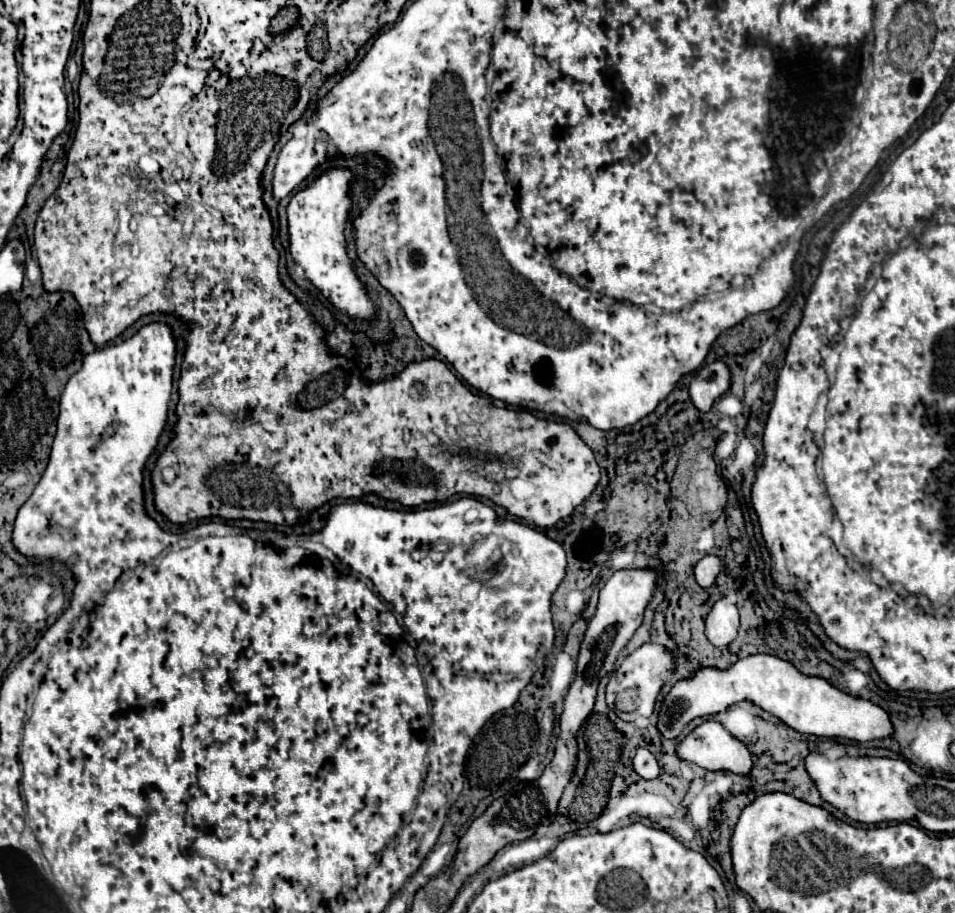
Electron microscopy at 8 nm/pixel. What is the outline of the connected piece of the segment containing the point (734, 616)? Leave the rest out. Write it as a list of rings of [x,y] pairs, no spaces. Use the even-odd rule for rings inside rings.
[[[721,598],[705,619],[705,635],[713,646],[727,646],[737,637],[739,626],[738,608]]]

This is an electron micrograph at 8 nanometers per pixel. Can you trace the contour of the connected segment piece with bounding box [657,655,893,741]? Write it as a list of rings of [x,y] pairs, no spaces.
[[[751,655],[739,659],[731,669],[699,669],[693,679],[673,685],[663,699],[657,729],[667,739],[677,739],[687,723],[695,717],[715,715],[739,701],[751,701],[763,711],[779,717],[791,729],[817,737],[845,737],[853,741],[871,741],[893,735],[893,725],[885,709],[879,705],[849,695],[821,677],[803,675],[789,661],[775,655]]]

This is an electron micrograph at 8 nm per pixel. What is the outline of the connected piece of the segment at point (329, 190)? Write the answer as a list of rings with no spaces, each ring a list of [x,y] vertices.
[[[329,169],[321,175],[313,187],[299,191],[289,207],[289,243],[293,259],[305,269],[309,281],[341,311],[345,311],[353,319],[371,319],[375,315],[375,307],[367,297],[367,291],[355,271],[351,269],[351,261],[347,257],[343,229],[347,223],[351,199],[347,197],[351,171],[349,169]]]

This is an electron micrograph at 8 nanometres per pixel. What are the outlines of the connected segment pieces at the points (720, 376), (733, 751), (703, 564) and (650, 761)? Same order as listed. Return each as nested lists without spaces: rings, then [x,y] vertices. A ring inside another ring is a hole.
[[[723,361],[705,365],[691,381],[691,401],[699,411],[711,411],[717,399],[721,399],[731,387],[731,371]]]
[[[705,721],[703,725],[699,725],[697,729],[693,729],[685,741],[681,741],[677,745],[677,755],[681,759],[687,759],[691,763],[697,763],[699,767],[703,769],[709,769],[709,771],[731,771],[735,775],[751,775],[753,771],[753,757],[751,757],[751,751],[749,747],[735,739],[721,723],[717,721]]]
[[[705,555],[695,567],[695,579],[701,587],[711,587],[721,571],[721,559],[717,555]]]
[[[639,747],[637,749],[635,759],[633,759],[633,767],[643,779],[655,779],[659,775],[659,771],[661,771],[659,765],[657,765],[655,755],[647,747]]]

